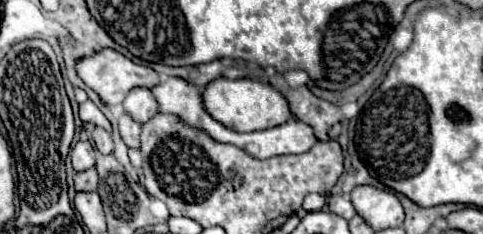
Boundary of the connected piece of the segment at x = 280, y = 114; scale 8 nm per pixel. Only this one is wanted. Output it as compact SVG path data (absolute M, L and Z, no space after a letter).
M214 79L204 87L202 93L204 101L206 101L206 111L220 121L224 127L232 129L232 131L262 131L262 129L270 129L270 127L278 127L282 123L286 123L292 117L290 105L286 101L286 97L272 87L270 83L260 83L260 81L252 81L252 79Z

